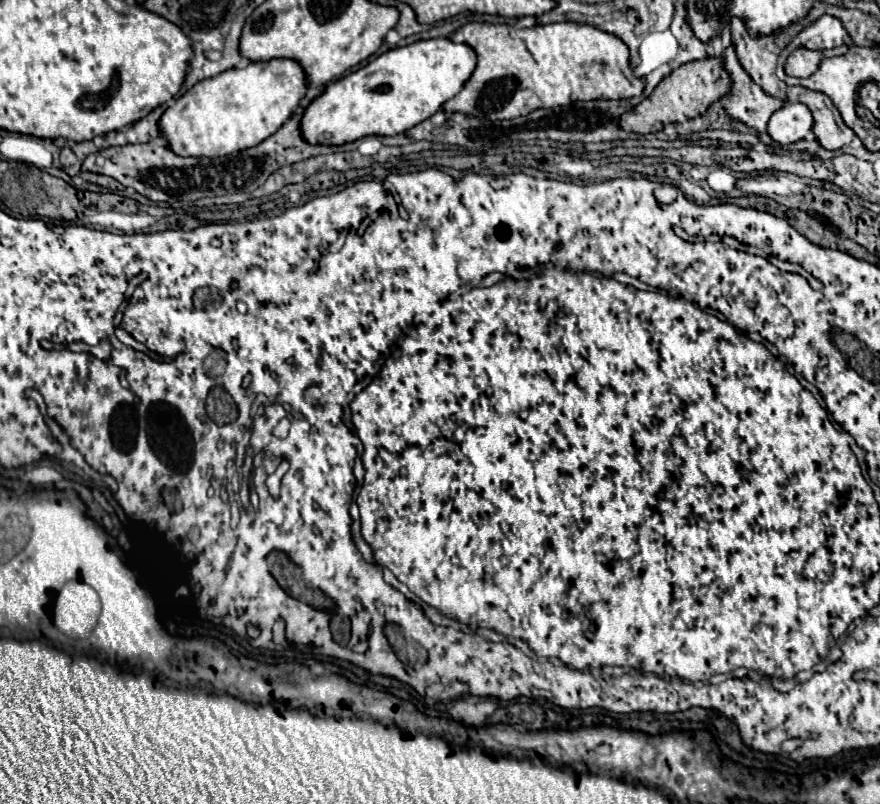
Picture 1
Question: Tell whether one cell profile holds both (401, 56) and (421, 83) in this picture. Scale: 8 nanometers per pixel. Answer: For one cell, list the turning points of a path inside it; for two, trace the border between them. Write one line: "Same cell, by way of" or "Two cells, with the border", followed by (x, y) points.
Same cell, by way of (417, 70)

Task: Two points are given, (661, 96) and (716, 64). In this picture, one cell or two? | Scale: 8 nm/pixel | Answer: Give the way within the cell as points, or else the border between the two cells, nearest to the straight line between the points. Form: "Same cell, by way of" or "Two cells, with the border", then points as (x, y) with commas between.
Same cell, by way of (695, 69)

